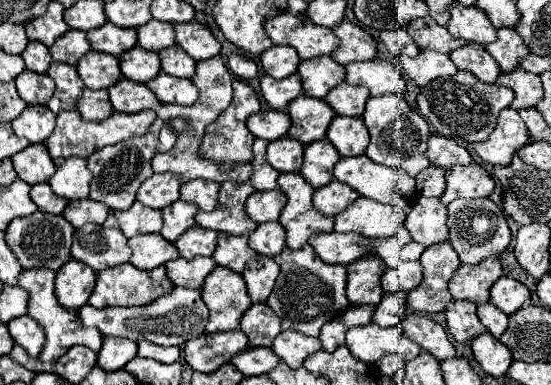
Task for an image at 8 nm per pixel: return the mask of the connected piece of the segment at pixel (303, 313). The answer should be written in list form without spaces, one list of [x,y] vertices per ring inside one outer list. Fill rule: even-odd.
[[[305,246],[301,250],[285,248],[275,258],[275,262],[281,266],[281,274],[271,296],[267,298],[267,304],[281,318],[283,330],[297,330],[307,336],[319,336],[323,324],[335,320],[345,308],[349,308],[349,300],[345,296],[345,266],[321,262],[311,246]]]

